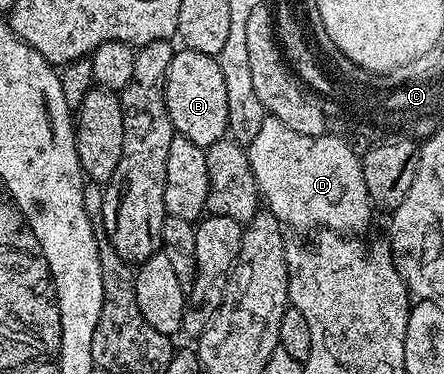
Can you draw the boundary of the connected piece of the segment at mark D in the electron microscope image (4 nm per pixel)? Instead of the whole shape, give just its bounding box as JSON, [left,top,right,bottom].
[246,116,374,236]

